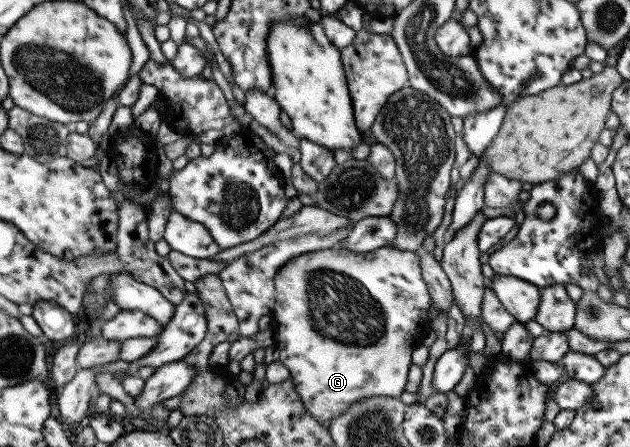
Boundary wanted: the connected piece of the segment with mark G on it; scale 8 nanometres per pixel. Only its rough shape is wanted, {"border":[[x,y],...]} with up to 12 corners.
{"border":[[415,252],[275,274],[278,360],[325,428],[405,392],[432,306]]}

